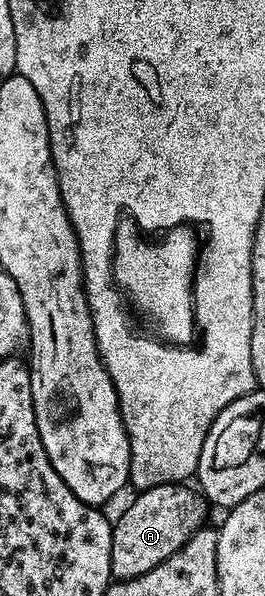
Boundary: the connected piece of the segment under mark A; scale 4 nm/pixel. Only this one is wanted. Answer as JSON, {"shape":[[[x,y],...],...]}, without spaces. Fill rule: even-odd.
{"shape":[[[180,482],[177,484],[159,484],[156,487],[144,489],[136,495],[138,497],[122,512],[118,520],[116,518],[112,525],[111,537],[113,538],[113,545],[110,550],[111,574],[115,580],[132,580],[141,574],[145,574],[149,570],[153,570],[153,566],[157,566],[161,562],[165,562],[165,558],[169,558],[173,554],[179,552],[180,549],[183,548],[185,542],[187,542],[199,528],[204,527],[204,524],[206,523],[205,516],[207,511],[209,511],[209,506],[206,499],[196,489],[192,488],[191,490],[189,487],[191,486]]]}

